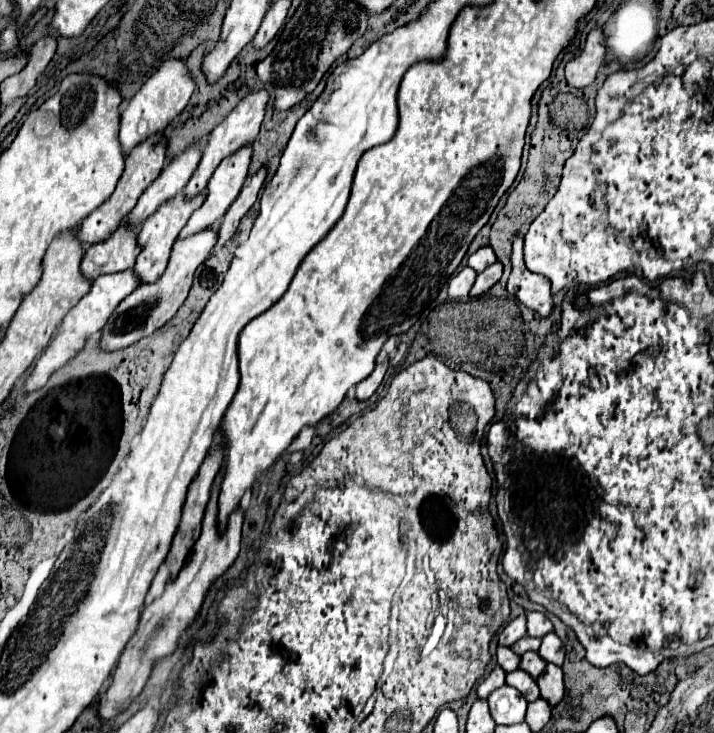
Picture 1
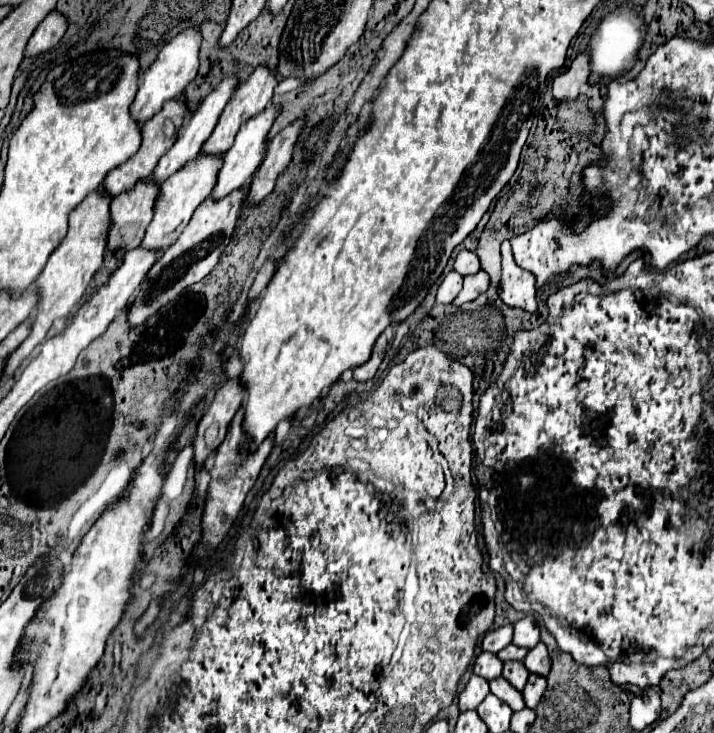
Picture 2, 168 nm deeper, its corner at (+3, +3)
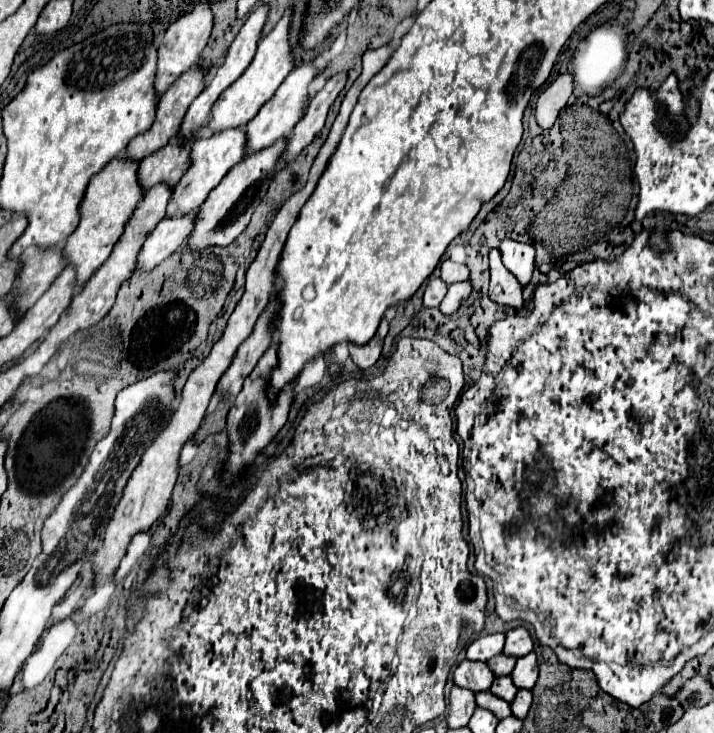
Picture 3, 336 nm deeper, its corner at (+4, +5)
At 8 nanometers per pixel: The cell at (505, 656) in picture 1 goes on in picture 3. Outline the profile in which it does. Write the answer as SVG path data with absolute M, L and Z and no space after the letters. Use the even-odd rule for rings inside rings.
M462 661L454 671L454 683L472 691L486 691L494 681L492 669L484 661Z

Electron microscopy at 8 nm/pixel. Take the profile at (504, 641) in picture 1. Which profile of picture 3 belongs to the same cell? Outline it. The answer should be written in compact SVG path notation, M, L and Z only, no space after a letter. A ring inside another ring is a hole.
M492 633L492 635L480 635L470 643L466 649L466 657L472 661L488 661L490 657L502 653L504 649L504 633Z

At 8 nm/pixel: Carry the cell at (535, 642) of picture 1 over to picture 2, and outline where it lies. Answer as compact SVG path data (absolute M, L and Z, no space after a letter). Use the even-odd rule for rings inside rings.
M507 645L501 653L497 653L497 657L501 661L523 661L527 655L527 649L521 649L521 647L515 647L515 645Z

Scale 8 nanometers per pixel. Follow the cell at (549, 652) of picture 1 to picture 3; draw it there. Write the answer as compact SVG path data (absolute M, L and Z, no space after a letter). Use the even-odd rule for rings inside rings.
M532 651L518 659L512 671L512 679L518 689L532 689L532 685L536 685L536 677L538 677L538 661L536 661L536 653Z

